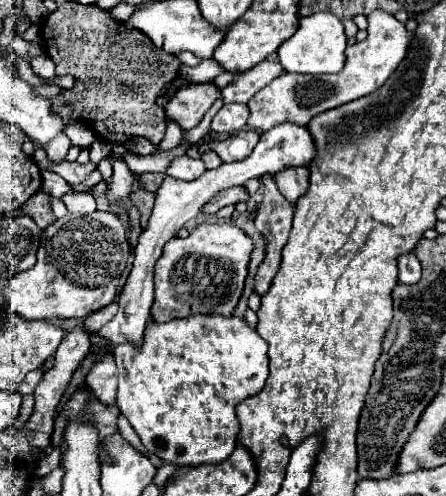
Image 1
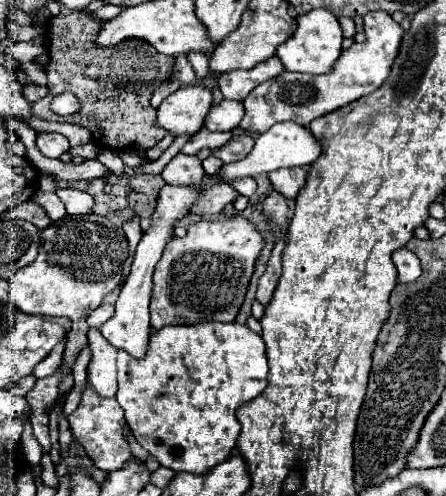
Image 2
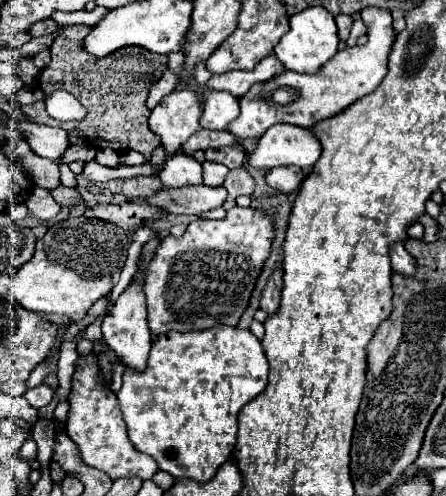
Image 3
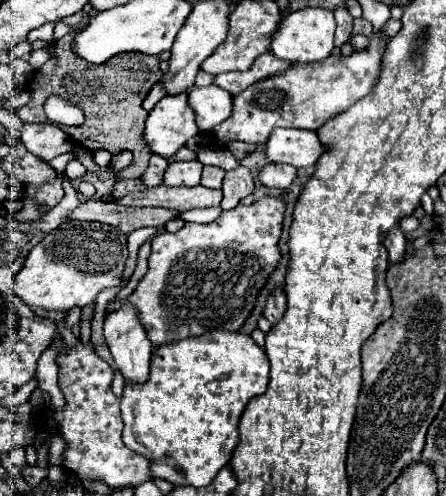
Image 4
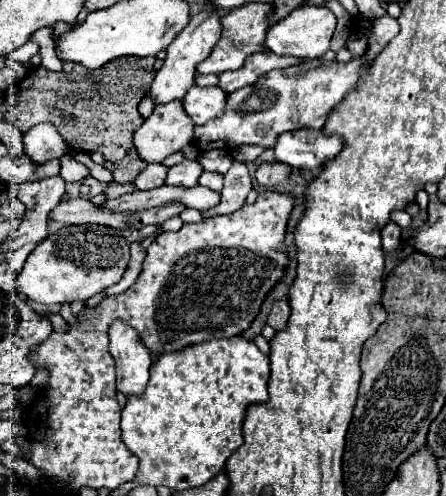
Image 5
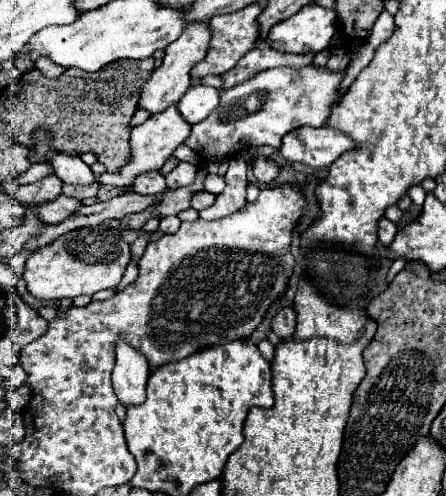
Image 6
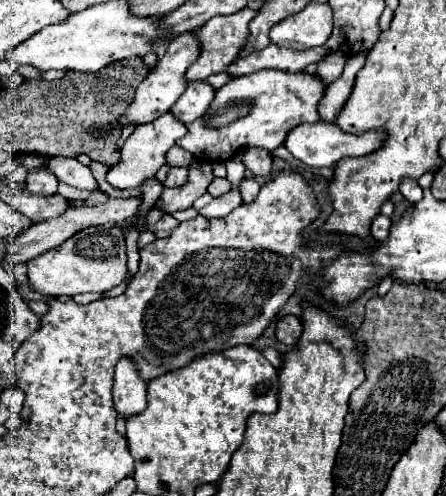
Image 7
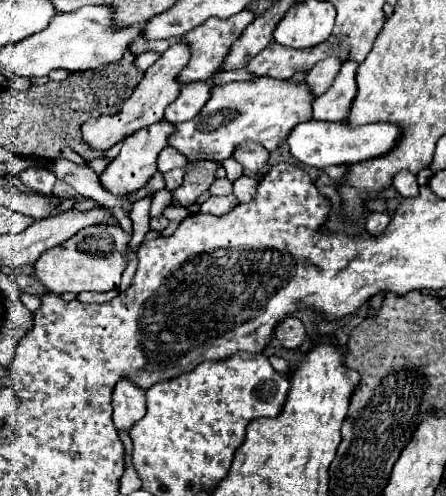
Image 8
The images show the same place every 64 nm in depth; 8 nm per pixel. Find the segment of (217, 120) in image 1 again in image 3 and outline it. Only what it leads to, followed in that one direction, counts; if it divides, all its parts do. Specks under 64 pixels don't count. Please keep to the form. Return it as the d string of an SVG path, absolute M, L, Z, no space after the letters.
M206 90L204 94L204 114L200 118L202 128L208 130L226 130L226 126L240 116L240 104L228 92Z

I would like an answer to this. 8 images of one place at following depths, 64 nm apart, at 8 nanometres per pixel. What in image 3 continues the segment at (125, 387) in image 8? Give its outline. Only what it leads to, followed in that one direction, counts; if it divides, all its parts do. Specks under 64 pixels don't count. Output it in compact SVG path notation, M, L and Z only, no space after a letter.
M156 232L142 248L140 260L138 260L138 270L132 278L132 282L128 284L128 288L120 294L120 298L116 300L116 304L112 306L110 314L102 320L102 334L104 334L104 342L118 354L120 362L124 362L130 368L136 370L144 370L146 368L146 358L150 352L150 344L152 344L152 332L148 328L148 310L146 310L146 298L144 298L144 282L146 282L146 274L150 268L150 262L154 260L154 252L160 246L162 236Z

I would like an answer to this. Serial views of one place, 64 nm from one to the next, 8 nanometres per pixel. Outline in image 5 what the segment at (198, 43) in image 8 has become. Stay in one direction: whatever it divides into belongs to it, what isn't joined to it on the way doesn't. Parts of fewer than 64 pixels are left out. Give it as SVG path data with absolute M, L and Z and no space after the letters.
M244 4L222 16L222 38L216 44L212 56L198 64L198 74L220 74L226 70L240 70L248 56L264 50L264 40L268 28L272 26L268 16L272 14L272 4Z

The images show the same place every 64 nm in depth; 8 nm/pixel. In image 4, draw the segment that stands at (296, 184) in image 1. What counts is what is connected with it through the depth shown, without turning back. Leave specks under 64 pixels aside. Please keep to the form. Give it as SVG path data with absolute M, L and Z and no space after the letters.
M266 164L260 172L260 182L268 188L278 188L278 190L286 190L294 184L294 180L298 178L298 170L292 168L290 164Z

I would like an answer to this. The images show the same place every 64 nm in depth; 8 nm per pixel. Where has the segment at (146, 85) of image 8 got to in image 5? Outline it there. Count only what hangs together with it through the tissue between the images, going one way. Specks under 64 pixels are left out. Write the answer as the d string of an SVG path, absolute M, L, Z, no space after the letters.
M204 4L202 10L194 16L190 16L190 22L188 26L176 36L176 40L166 48L166 60L164 60L164 66L156 72L156 78L154 78L154 84L152 84L152 90L148 92L156 104L166 104L170 100L176 100L176 98L182 98L188 88L194 84L194 76L196 76L196 66L206 60L210 56L210 52L214 50L214 46L218 44L220 36L222 36L222 22L220 22L222 14L220 10L216 10L212 4Z

